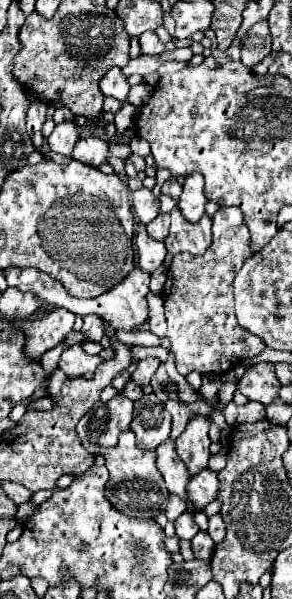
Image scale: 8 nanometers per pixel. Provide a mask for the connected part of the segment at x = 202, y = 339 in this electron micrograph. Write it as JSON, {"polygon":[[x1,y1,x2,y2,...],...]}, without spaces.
{"polygon":[[220,208,214,214,212,224,212,244,202,256,190,256,190,254,176,254,172,258,170,270,168,270,168,282,172,286,164,286,162,300,164,300,164,312,168,320,168,340,170,340,170,352,176,356,176,368,182,376,188,372,198,374,214,374,222,376,222,372,228,372,232,366,236,366,242,360,250,360,258,356,264,350,264,342,254,336,252,332,246,332,238,326,234,316,233,285,234,276,238,268,242,268,244,260,252,256,250,250,250,234,242,220,242,212,238,208]]}

